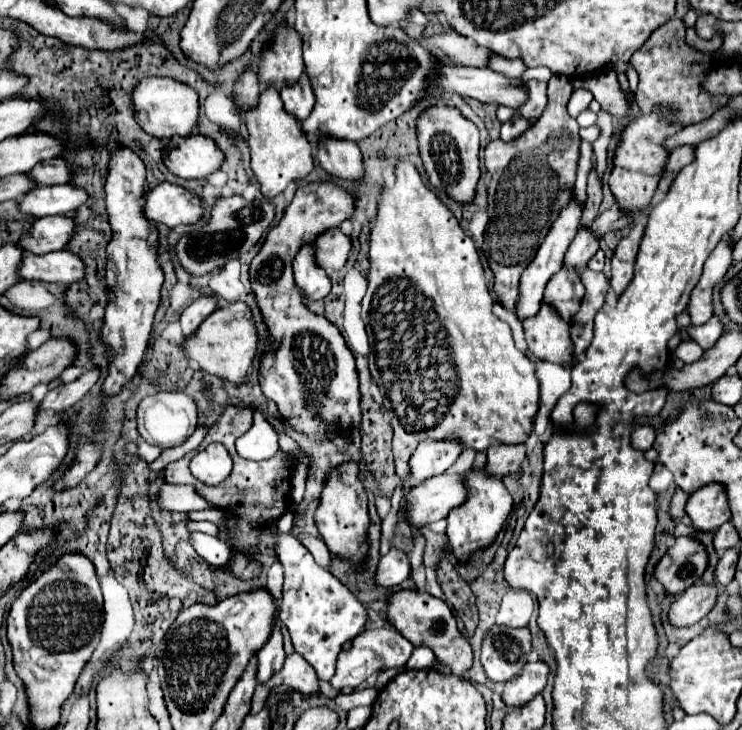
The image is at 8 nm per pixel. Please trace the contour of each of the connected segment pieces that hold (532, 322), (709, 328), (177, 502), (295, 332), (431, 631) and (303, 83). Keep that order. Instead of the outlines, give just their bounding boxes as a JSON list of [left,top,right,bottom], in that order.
[[523,305,577,365],[681,317,723,349],[155,483,215,511],[249,183,361,439],[385,589,473,677],[279,75,315,121]]

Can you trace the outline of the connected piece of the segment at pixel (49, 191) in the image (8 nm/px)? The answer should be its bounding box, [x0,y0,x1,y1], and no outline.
[19,185,87,217]

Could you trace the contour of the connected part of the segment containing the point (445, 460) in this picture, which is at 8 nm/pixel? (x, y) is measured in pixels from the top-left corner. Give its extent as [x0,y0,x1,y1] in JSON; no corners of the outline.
[409,441,461,483]

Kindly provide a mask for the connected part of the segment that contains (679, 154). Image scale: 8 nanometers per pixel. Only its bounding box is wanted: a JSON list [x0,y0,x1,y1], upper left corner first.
[659,147,693,193]

